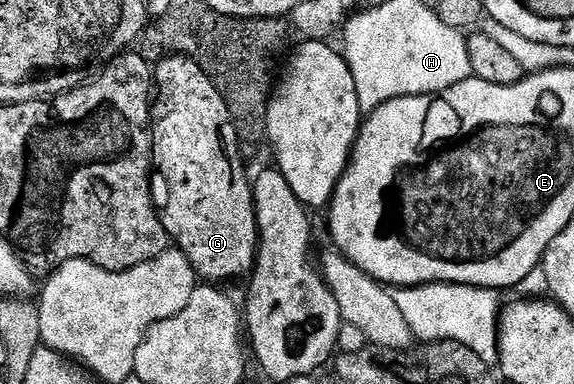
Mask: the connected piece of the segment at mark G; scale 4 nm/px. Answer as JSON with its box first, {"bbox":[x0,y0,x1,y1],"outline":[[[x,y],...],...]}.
{"bbox":[152,52,260,284],"outline":[[[175,52],[169,53],[167,56],[159,59],[154,66],[155,71],[155,85],[162,92],[164,98],[160,98],[160,108],[156,109],[155,121],[155,139],[152,143],[152,160],[157,171],[164,173],[164,178],[168,181],[168,203],[163,203],[162,217],[164,219],[164,227],[168,233],[169,239],[179,249],[184,251],[187,255],[197,275],[205,283],[208,284],[224,284],[220,282],[228,282],[231,278],[240,278],[251,275],[256,265],[256,255],[260,244],[260,227],[256,225],[256,203],[252,197],[253,183],[250,181],[249,175],[240,171],[240,162],[237,161],[236,153],[223,153],[221,151],[222,143],[224,143],[224,125],[230,117],[228,113],[228,104],[224,99],[224,95],[220,89],[212,82],[212,77],[207,74],[196,63],[193,58],[189,58],[187,54],[177,54]]]}

